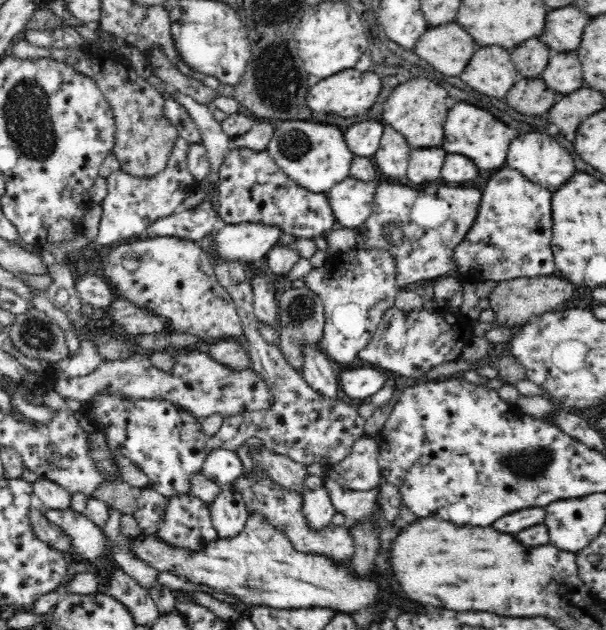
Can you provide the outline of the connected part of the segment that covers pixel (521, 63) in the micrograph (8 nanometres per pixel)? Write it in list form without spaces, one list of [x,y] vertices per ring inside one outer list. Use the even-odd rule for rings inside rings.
[[[533,38],[511,50],[511,58],[523,76],[537,78],[549,62],[549,48],[537,38]]]

